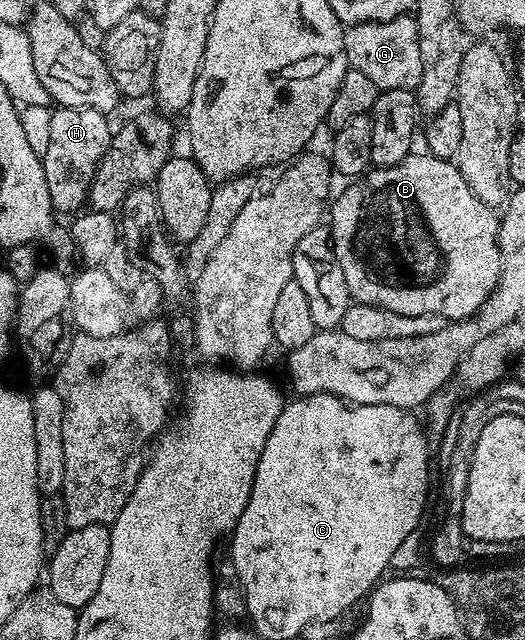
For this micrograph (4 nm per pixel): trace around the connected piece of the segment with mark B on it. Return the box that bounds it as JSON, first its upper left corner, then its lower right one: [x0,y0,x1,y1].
[329,154,499,321]

